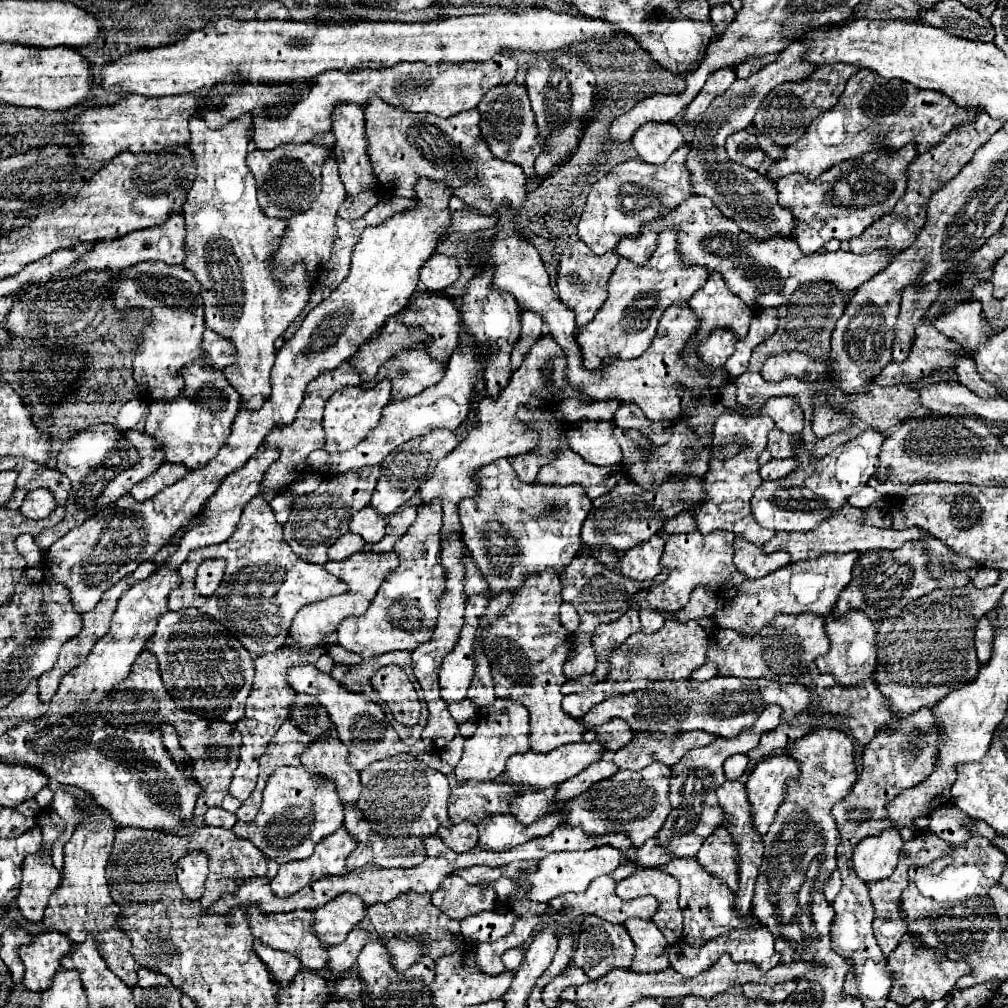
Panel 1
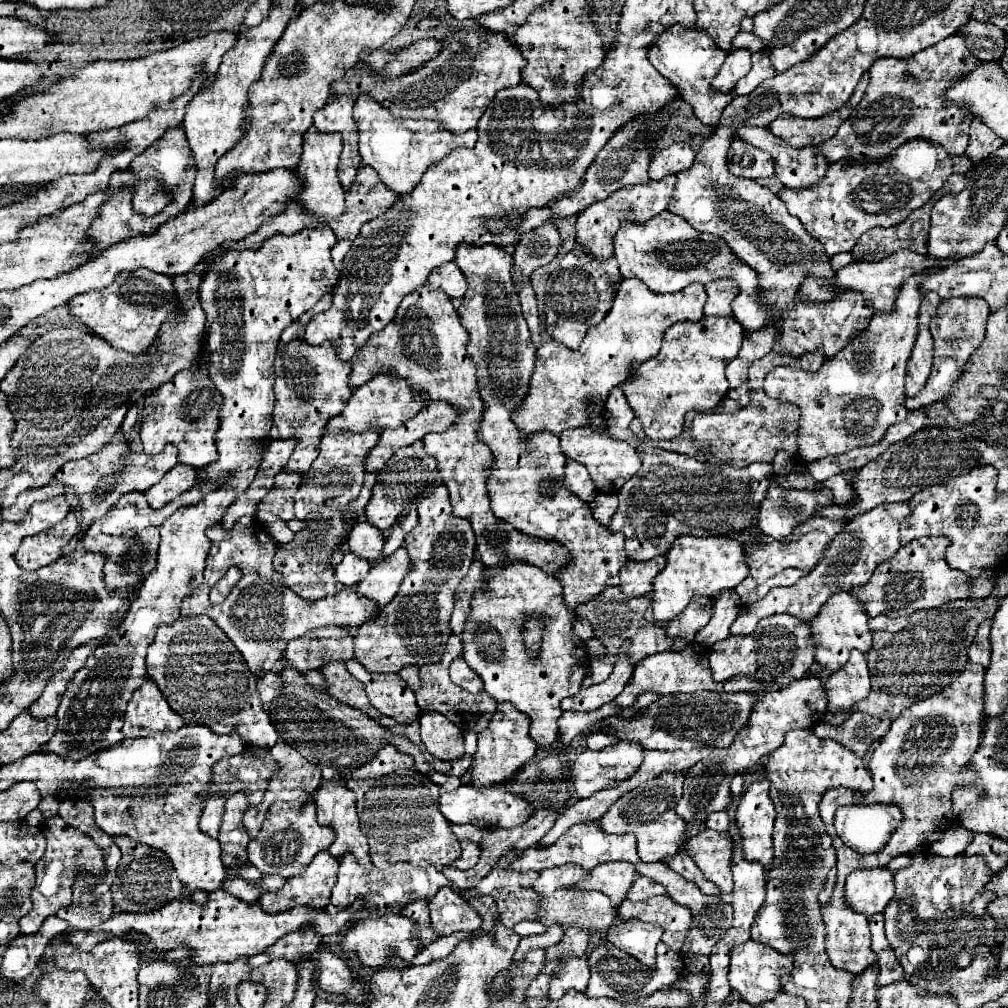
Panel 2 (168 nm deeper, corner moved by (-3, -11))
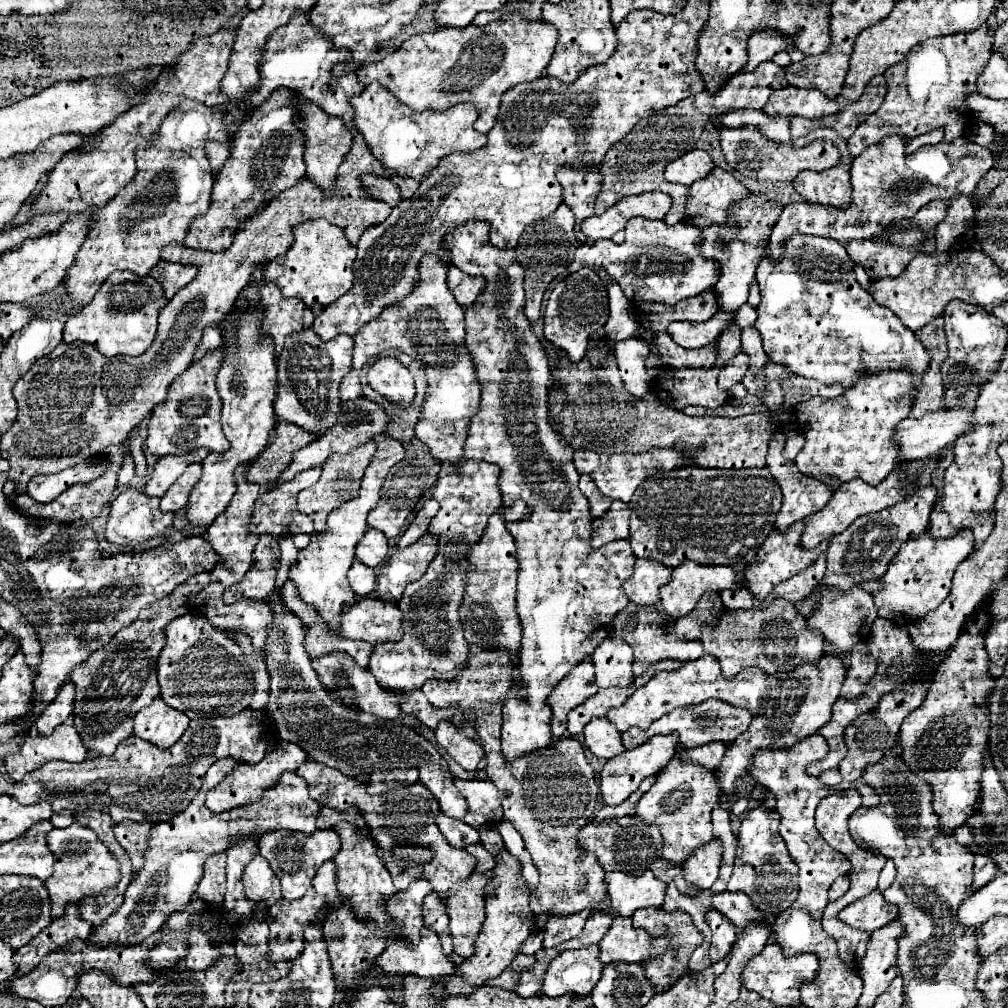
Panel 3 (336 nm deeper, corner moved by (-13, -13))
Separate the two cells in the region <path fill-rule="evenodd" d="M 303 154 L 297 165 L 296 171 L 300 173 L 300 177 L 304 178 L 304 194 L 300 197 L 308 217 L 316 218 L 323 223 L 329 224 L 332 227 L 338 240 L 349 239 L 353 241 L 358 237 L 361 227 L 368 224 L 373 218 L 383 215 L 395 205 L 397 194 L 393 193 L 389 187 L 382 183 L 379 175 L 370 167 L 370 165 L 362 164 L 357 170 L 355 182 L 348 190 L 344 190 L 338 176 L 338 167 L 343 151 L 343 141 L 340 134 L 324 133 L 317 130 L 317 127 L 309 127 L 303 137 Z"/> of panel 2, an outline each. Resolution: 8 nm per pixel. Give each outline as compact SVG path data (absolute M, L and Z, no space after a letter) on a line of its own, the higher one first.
M309 127L303 137L303 154L296 171L304 178L304 194L300 197L308 217L316 218L323 223L339 218L345 214L345 190L340 183L338 167L343 151L343 141L340 134L324 133L317 127Z
M362 164L357 170L355 182L345 190L345 214L326 224L332 227L338 240L353 241L363 225L388 212L397 198L397 194L382 183L370 165Z

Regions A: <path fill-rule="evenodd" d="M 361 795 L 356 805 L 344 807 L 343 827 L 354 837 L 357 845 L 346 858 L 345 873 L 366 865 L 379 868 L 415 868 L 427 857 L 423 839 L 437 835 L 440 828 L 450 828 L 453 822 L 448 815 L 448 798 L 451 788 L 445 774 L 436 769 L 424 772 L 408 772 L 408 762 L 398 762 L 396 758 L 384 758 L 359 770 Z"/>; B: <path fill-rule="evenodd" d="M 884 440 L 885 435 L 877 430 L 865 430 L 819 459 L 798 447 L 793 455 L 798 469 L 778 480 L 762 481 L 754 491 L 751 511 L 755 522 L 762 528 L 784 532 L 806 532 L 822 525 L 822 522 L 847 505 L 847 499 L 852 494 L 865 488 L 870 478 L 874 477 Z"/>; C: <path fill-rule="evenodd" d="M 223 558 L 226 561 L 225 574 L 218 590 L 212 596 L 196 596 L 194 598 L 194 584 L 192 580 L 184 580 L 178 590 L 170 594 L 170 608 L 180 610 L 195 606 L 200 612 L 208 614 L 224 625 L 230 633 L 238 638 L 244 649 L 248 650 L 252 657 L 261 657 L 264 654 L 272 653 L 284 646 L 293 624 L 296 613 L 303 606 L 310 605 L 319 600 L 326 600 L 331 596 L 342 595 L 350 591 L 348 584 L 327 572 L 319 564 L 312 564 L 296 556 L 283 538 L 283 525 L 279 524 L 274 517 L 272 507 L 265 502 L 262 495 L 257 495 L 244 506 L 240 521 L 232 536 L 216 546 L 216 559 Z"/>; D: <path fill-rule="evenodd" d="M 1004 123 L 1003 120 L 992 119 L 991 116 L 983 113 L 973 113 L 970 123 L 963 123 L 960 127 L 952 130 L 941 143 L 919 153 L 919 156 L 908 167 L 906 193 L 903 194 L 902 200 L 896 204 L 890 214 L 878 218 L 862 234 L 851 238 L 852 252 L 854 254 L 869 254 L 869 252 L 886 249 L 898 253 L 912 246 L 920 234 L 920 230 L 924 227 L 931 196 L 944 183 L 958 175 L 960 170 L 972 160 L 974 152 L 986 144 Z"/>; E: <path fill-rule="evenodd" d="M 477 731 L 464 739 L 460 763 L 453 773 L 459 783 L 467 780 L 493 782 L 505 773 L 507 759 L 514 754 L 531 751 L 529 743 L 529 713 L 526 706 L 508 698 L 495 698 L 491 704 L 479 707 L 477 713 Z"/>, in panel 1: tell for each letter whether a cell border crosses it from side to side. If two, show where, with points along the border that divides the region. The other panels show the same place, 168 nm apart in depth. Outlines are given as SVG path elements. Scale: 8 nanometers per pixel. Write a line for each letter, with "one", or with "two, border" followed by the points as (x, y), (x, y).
A: two, border (355, 805), (369, 826), (379, 835), (417, 836), (422, 839)
B: one
C: one
D: one
E: one

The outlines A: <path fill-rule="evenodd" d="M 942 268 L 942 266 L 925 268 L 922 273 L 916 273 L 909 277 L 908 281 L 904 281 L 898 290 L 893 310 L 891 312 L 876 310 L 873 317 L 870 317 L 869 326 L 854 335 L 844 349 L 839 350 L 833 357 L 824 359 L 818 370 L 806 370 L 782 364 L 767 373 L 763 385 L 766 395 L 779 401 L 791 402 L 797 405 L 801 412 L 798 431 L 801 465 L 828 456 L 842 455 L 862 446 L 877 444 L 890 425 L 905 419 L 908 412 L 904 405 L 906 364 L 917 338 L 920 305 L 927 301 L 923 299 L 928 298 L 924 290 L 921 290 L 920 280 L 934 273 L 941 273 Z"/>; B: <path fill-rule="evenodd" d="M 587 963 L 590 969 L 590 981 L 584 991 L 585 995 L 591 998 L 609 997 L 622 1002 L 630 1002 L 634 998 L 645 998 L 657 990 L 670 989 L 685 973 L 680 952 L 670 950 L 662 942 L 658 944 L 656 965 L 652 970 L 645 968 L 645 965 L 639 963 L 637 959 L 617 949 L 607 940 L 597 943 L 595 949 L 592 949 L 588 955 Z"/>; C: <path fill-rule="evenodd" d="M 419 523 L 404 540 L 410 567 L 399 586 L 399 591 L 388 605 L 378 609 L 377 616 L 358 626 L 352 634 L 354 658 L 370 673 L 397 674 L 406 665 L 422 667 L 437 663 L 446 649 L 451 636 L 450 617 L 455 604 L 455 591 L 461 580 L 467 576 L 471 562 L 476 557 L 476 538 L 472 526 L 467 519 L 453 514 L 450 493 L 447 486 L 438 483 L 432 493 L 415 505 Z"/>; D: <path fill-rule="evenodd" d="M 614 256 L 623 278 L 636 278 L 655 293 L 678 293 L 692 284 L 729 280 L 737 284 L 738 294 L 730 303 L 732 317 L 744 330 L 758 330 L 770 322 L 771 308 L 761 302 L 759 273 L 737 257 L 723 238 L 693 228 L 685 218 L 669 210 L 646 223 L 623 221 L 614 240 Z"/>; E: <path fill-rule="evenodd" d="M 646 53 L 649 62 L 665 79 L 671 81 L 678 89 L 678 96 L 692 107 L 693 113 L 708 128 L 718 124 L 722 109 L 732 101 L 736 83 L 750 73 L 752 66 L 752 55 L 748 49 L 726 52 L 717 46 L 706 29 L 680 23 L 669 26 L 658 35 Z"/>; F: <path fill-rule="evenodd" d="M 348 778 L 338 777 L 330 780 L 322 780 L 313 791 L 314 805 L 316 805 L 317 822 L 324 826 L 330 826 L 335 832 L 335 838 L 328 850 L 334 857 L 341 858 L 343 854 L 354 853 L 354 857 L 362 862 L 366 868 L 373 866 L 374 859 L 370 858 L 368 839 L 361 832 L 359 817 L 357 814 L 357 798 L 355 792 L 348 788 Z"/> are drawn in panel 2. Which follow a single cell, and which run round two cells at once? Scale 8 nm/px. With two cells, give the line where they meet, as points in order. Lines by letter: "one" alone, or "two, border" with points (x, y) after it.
A: one
B: one
C: one
D: one
E: two, border (727, 52), (709, 86), (714, 91), (721, 91), (727, 94), (732, 93)
F: one

